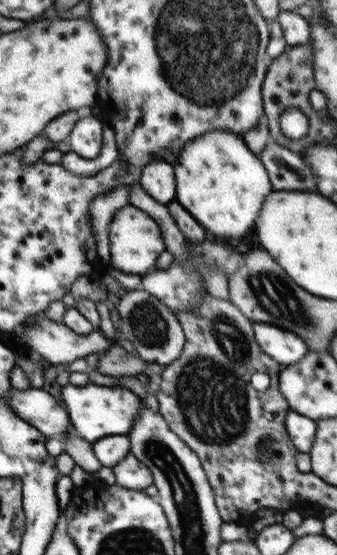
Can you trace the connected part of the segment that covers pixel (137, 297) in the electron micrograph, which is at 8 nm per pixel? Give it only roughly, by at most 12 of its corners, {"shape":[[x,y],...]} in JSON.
{"shape":[[138,288],[114,311],[117,331],[164,367],[186,340],[176,314]]}

